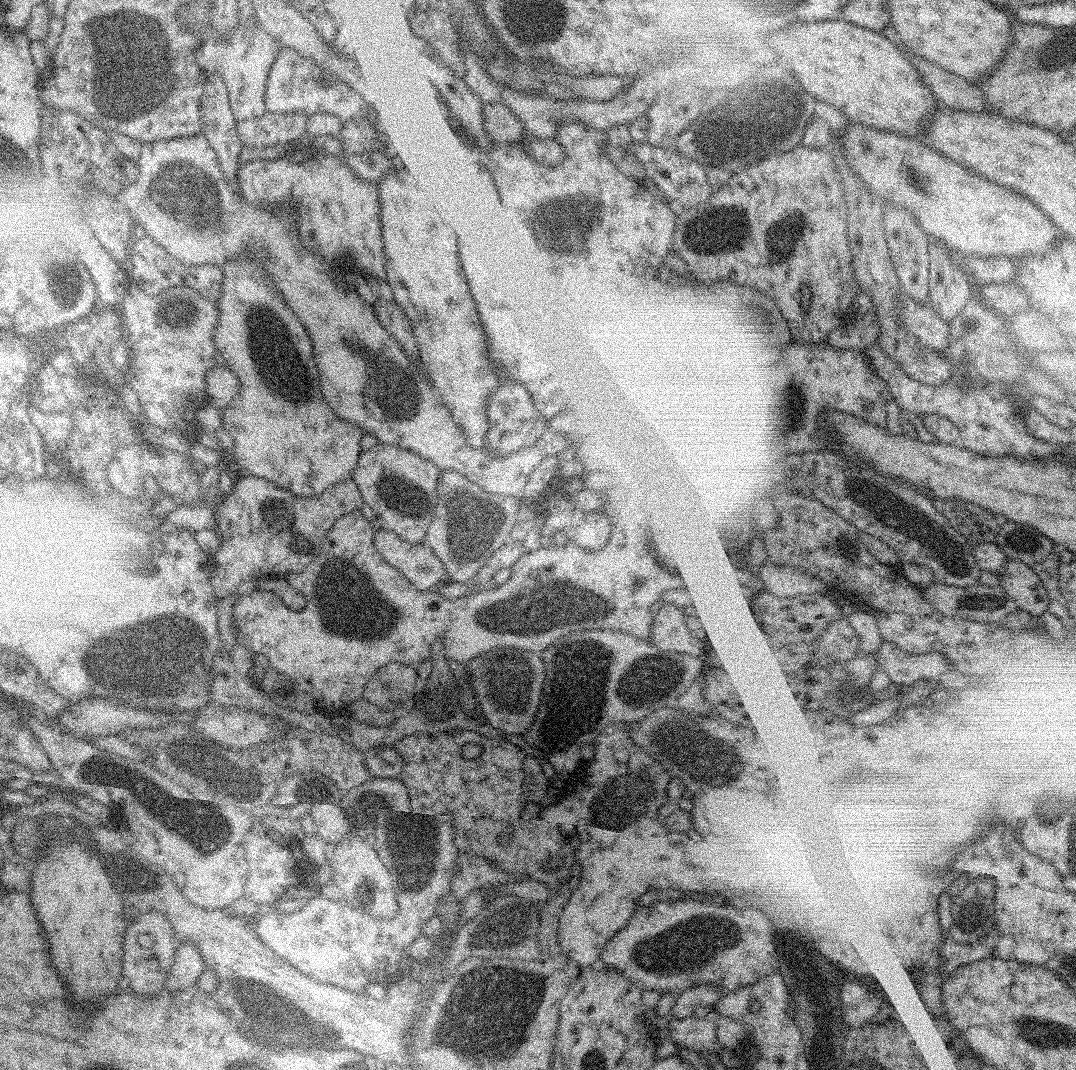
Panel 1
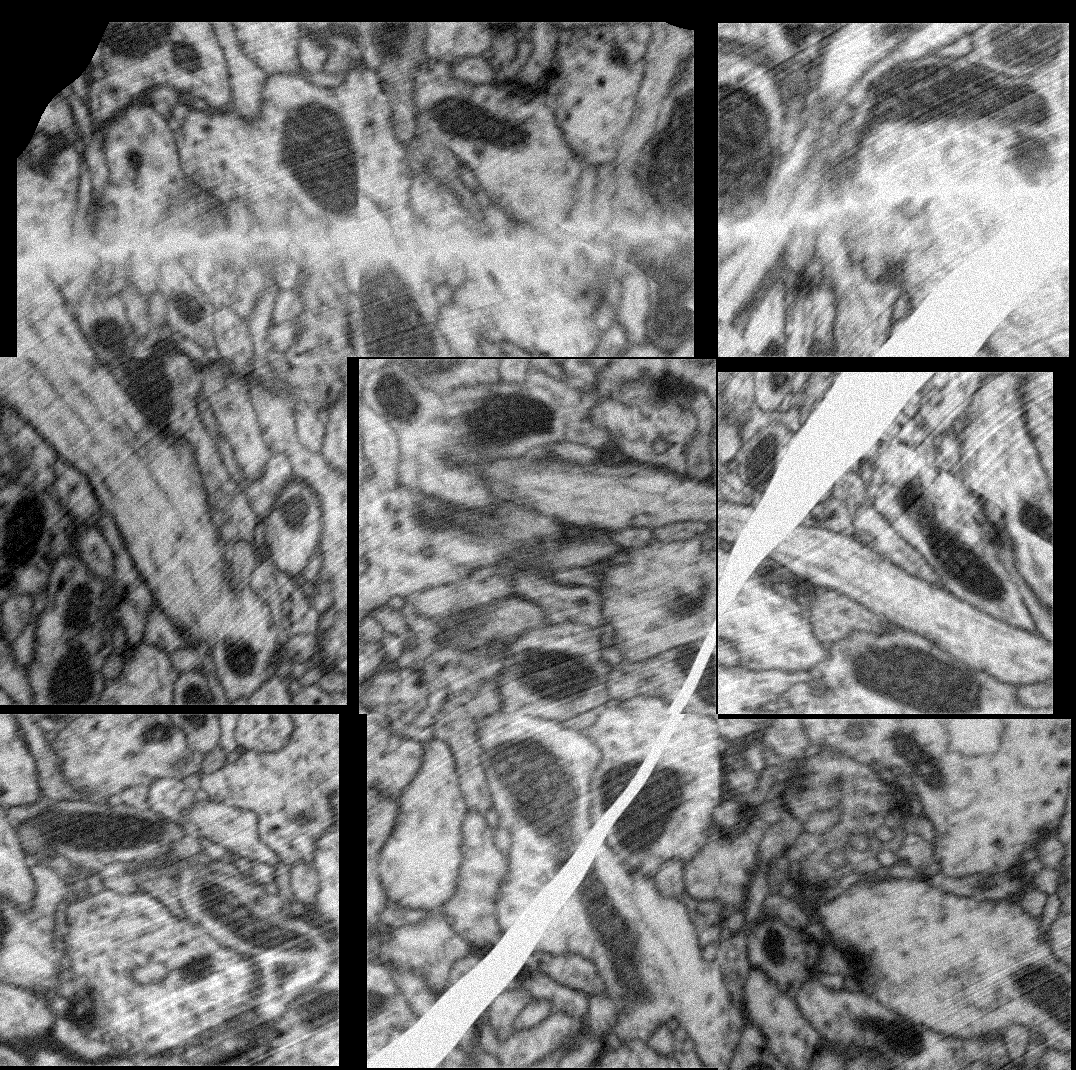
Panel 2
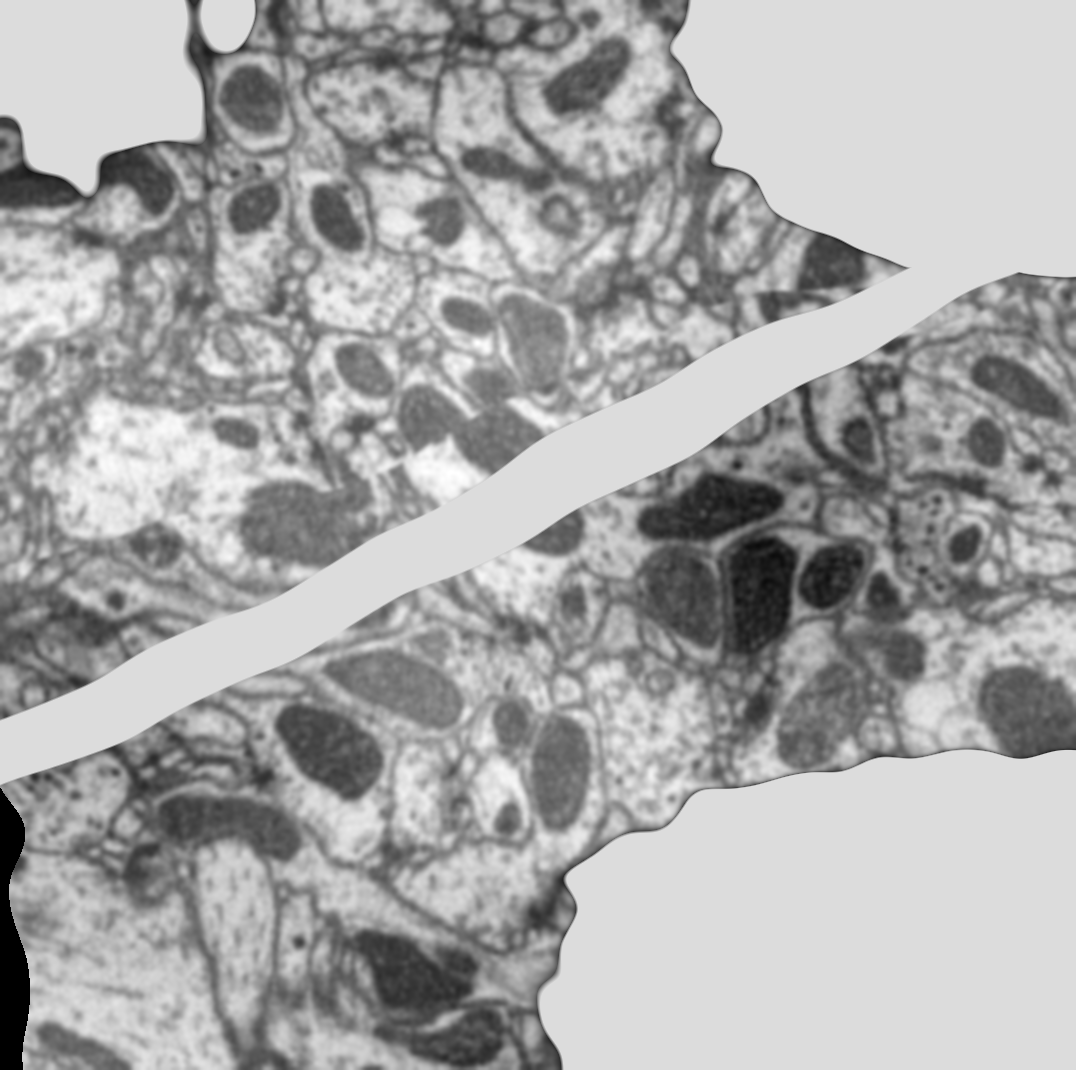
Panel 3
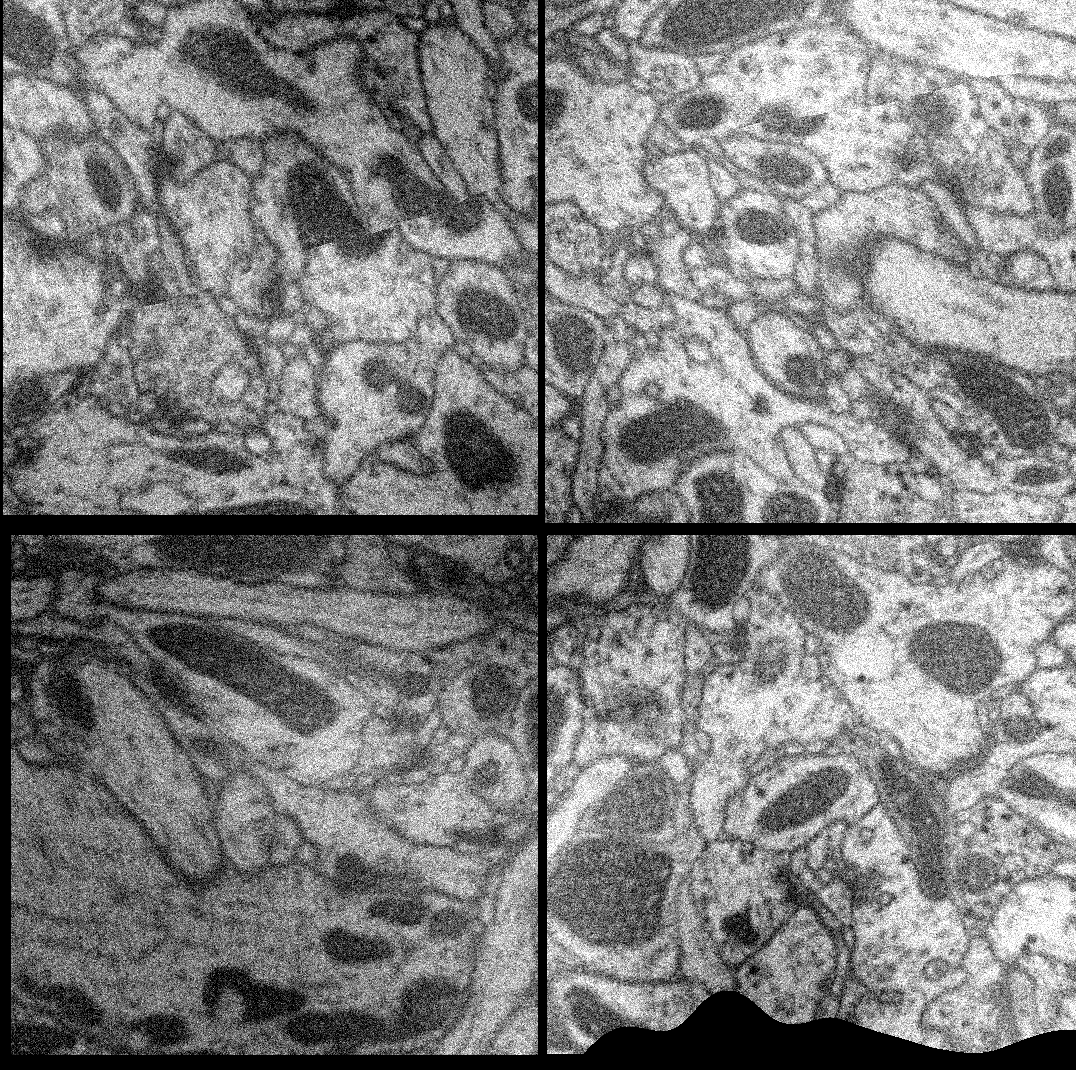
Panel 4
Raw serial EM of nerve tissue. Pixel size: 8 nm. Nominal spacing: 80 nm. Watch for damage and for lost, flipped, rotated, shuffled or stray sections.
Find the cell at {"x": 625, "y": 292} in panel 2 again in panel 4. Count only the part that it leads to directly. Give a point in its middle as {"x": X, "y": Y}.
{"x": 677, "y": 767}

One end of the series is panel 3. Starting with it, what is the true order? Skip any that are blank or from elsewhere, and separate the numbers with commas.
3, 1, 4, 2

